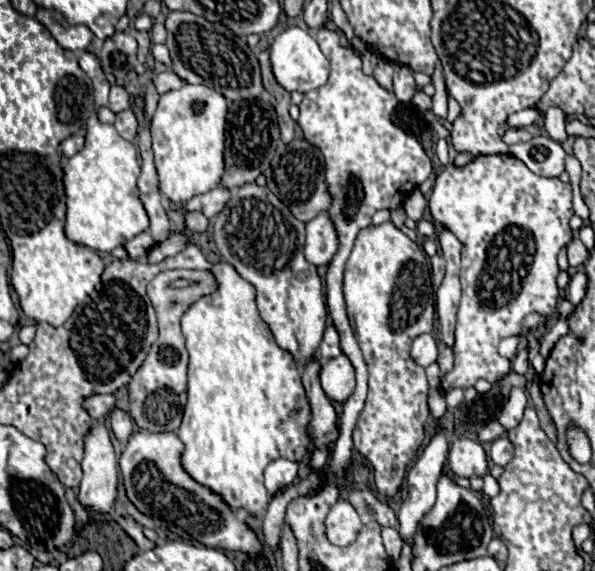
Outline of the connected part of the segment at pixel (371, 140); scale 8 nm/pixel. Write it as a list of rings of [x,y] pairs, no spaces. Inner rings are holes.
[[[320,29],[316,33],[316,41],[330,61],[330,79],[324,87],[308,91],[304,95],[300,103],[298,125],[304,131],[304,139],[308,139],[324,153],[326,183],[330,185],[332,195],[332,205],[328,213],[340,235],[340,249],[330,261],[330,269],[326,273],[326,305],[340,333],[342,351],[356,367],[356,391],[344,403],[342,417],[338,423],[338,439],[332,445],[328,469],[332,475],[344,477],[346,467],[352,461],[352,431],[356,427],[368,391],[368,369],[362,359],[362,351],[354,339],[354,331],[348,323],[346,305],[342,297],[344,265],[348,261],[358,231],[370,223],[372,215],[378,209],[400,207],[404,197],[428,179],[428,175],[432,173],[432,161],[414,135],[408,135],[404,129],[392,123],[394,105],[398,105],[398,99],[394,93],[380,87],[374,77],[364,75],[360,57],[350,47],[342,47],[338,35],[330,29]]]

